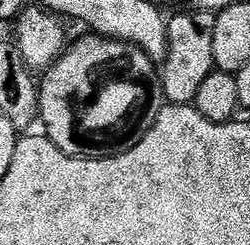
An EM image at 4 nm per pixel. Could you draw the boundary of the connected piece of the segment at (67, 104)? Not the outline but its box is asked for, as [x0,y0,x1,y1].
[38,33,157,155]

